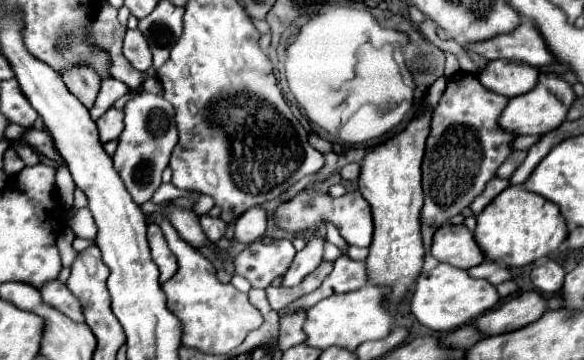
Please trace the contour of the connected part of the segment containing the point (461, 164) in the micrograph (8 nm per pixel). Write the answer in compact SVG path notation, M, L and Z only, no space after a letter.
M456 72L448 78L442 100L432 112L430 136L426 140L426 156L422 162L422 220L430 226L438 228L448 218L468 208L512 152L510 142L514 136L498 126L498 118L506 104L508 98L486 90L476 74Z

